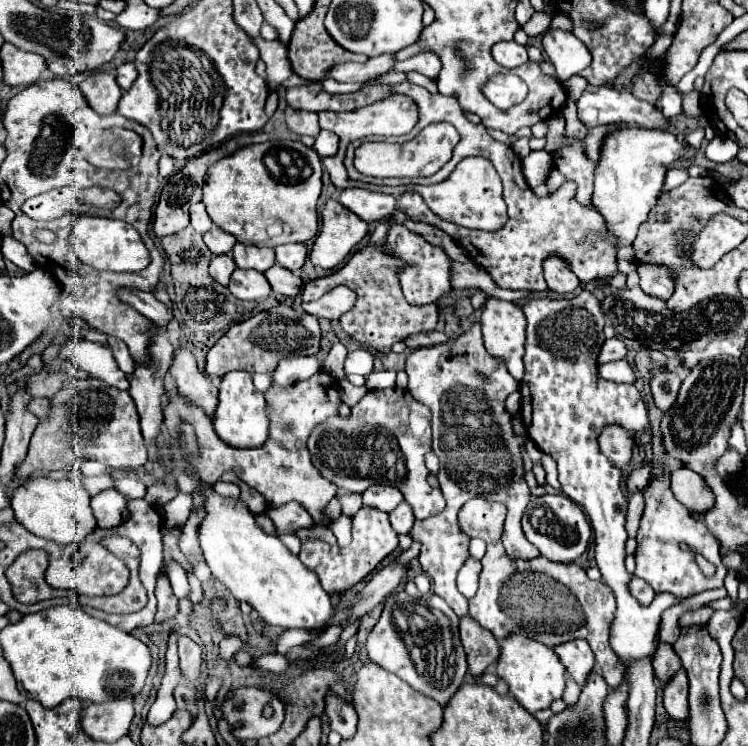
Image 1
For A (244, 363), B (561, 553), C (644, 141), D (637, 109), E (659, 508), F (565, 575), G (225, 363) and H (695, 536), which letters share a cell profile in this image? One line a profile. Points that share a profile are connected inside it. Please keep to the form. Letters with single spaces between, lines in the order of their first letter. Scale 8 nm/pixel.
A G
B
C
D
E H
F

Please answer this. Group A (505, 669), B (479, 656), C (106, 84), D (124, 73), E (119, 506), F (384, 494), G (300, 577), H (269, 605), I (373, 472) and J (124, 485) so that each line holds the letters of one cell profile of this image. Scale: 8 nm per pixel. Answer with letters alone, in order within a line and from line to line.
A
B
C
D
E
F
G H
I
J

